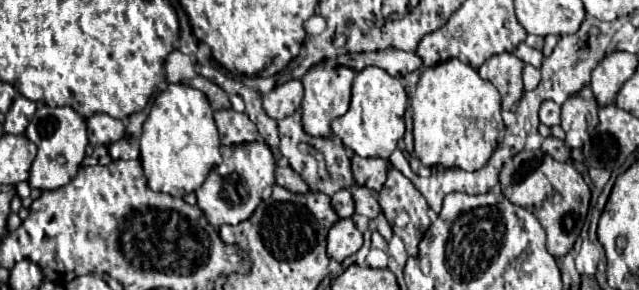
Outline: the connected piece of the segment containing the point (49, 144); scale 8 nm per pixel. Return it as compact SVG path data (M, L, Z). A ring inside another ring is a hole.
M41 105L37 107L31 123L25 129L25 137L37 145L37 157L31 165L31 177L29 185L37 189L57 189L69 183L77 171L81 161L85 159L85 147L87 147L87 127L85 119L77 115L71 107L49 107Z

